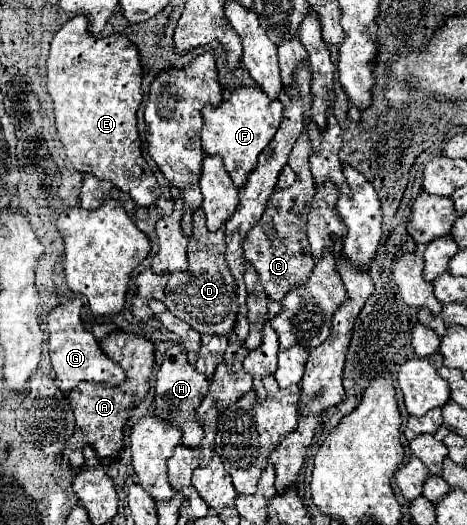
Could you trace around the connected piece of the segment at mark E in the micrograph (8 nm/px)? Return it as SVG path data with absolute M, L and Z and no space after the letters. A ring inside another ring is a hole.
M74 16L68 20L52 38L50 54L46 62L48 70L48 94L54 102L56 134L62 142L68 160L82 174L92 174L94 178L110 180L122 192L130 194L138 206L152 206L160 196L160 186L142 158L140 136L136 130L136 110L142 102L142 68L138 58L138 48L124 36L92 38L88 34L86 16Z

